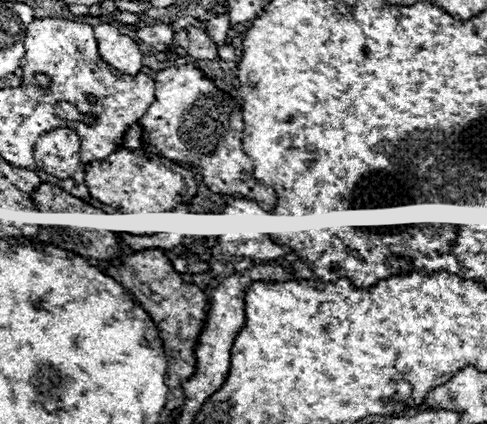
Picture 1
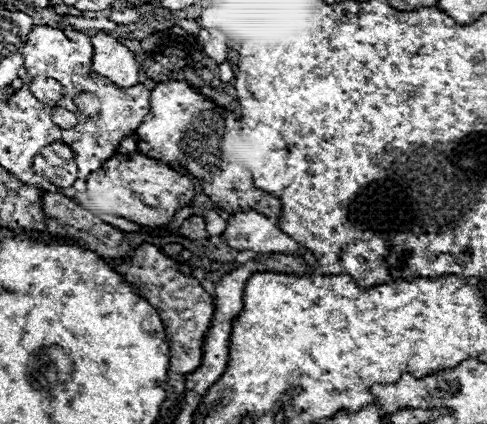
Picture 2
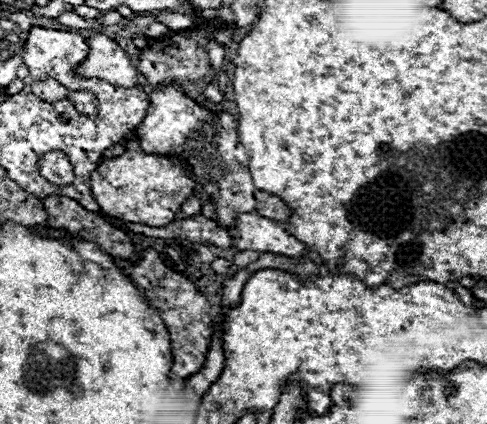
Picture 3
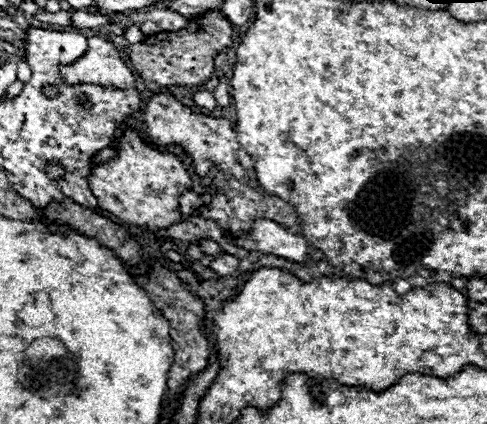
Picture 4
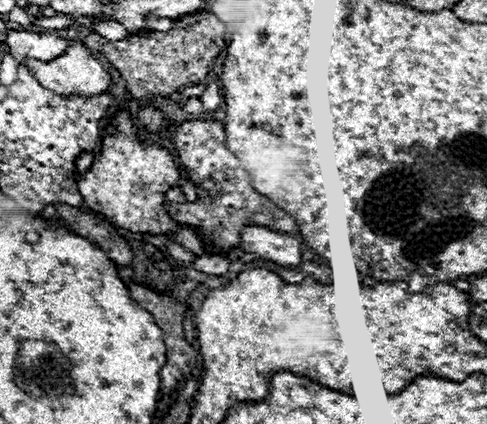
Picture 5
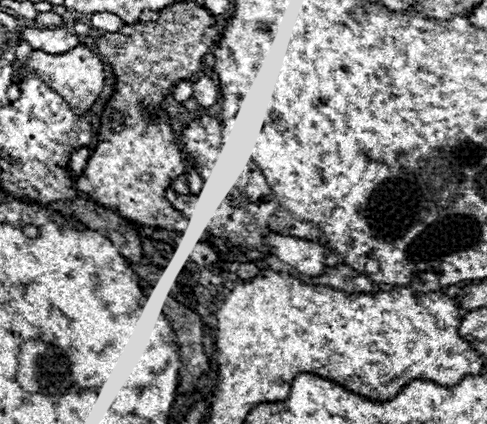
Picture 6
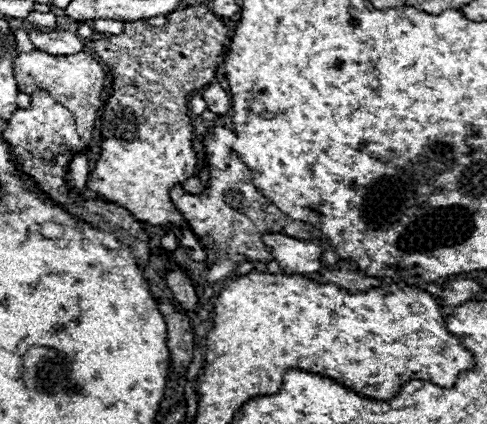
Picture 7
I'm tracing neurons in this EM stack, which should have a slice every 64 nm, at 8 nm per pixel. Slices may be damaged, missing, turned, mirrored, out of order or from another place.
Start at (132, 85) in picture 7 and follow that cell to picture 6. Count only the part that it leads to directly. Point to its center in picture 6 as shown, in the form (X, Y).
(136, 155)

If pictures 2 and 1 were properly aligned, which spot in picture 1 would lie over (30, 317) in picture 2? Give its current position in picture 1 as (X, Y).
(29, 323)

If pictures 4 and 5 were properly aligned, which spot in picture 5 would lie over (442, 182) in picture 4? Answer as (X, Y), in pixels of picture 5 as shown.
(451, 182)

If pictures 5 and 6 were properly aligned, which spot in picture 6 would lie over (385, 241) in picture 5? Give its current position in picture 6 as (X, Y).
(387, 247)

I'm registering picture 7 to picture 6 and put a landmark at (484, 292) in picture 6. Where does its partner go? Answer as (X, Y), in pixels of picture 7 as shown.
(474, 287)

